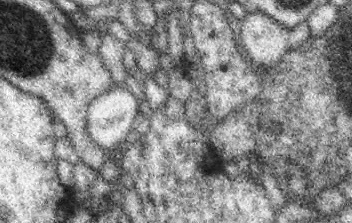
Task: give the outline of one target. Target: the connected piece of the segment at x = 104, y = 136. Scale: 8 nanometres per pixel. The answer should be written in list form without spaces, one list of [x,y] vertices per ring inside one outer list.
[[[113,83],[87,110],[87,131],[108,153],[127,137],[140,118],[140,100],[125,83]]]

